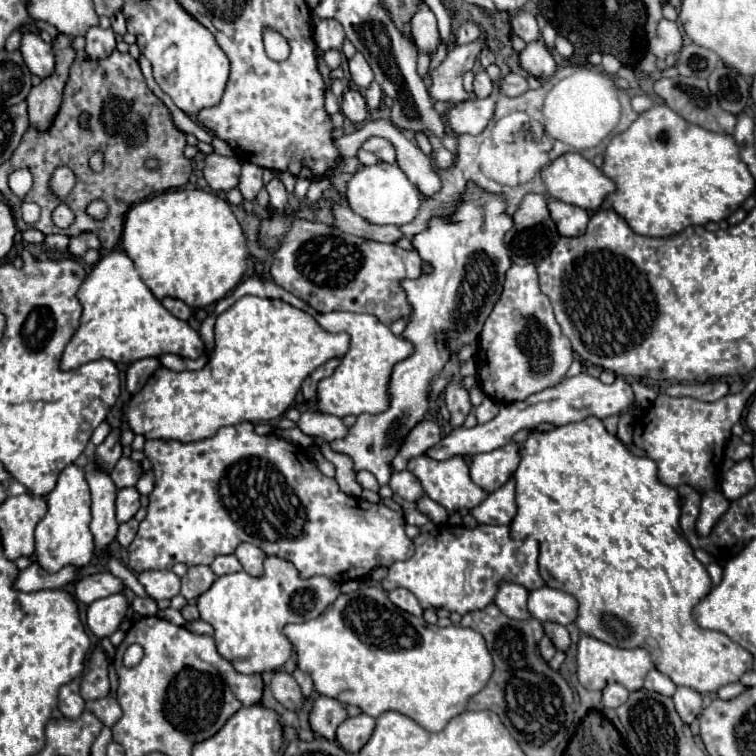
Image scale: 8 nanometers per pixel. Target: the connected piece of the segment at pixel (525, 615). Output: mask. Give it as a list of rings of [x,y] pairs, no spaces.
[[[503,582],[495,596],[495,604],[505,616],[509,616],[513,620],[529,620],[531,614],[527,610],[527,596],[529,596],[529,592],[523,586]]]

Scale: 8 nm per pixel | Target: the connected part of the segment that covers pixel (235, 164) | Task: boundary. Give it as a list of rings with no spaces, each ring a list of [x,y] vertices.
[[[215,152],[205,156],[203,176],[215,192],[229,192],[231,188],[235,188],[239,184],[239,174],[241,174],[239,158],[219,156]]]

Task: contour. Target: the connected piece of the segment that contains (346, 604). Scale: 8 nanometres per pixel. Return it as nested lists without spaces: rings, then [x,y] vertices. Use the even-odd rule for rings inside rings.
[[[361,584],[353,596],[341,594],[321,616],[303,624],[285,626],[285,636],[297,648],[297,666],[311,674],[319,694],[337,698],[343,704],[359,706],[373,718],[387,710],[401,712],[429,732],[441,732],[451,718],[465,712],[469,698],[481,692],[493,674],[493,660],[479,632],[463,626],[441,628],[433,624],[431,628],[425,620],[407,614],[389,602],[383,588],[365,584]]]

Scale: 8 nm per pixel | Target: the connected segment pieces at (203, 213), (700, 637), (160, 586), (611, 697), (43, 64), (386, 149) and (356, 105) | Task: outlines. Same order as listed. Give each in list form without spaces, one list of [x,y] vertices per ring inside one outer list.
[[[169,190],[135,204],[125,220],[123,248],[155,298],[179,298],[191,308],[225,298],[247,270],[247,244],[229,206],[205,190]]]
[[[585,418],[583,422],[565,424],[565,426],[551,430],[551,432],[531,432],[531,436],[525,440],[525,448],[521,450],[521,462],[519,462],[519,468],[515,474],[515,484],[517,484],[515,486],[517,516],[511,522],[511,536],[517,540],[521,540],[521,538],[539,540],[539,544],[541,544],[539,572],[549,588],[567,592],[577,598],[579,616],[577,616],[575,624],[579,626],[581,632],[585,632],[597,640],[603,640],[611,646],[617,646],[617,648],[645,648],[651,654],[651,660],[659,672],[669,676],[677,686],[693,688],[699,694],[711,694],[711,692],[717,692],[725,684],[739,682],[739,678],[753,668],[753,654],[749,650],[745,650],[743,646],[739,646],[737,642],[733,642],[729,636],[725,636],[721,632],[713,632],[713,630],[705,630],[705,628],[697,626],[691,616],[693,606],[709,594],[711,578],[707,574],[707,568],[695,558],[693,548],[689,546],[689,542],[685,540],[685,536],[681,532],[679,516],[677,516],[677,498],[679,498],[677,490],[659,482],[655,462],[645,456],[633,456],[617,436],[611,436],[605,430],[605,426],[599,418]]]
[[[147,570],[141,572],[139,582],[143,584],[145,592],[155,600],[171,600],[179,594],[179,578],[171,570]]]
[[[607,684],[603,688],[603,706],[605,708],[617,708],[623,702],[627,702],[627,698],[629,698],[629,692],[621,684]]]
[[[23,34],[21,42],[21,54],[25,64],[29,66],[31,74],[37,74],[39,78],[47,78],[55,70],[55,54],[53,46],[43,42],[37,34]]]
[[[369,138],[369,140],[363,144],[363,148],[369,150],[369,152],[373,152],[373,154],[377,154],[377,158],[383,160],[383,162],[389,162],[389,164],[395,164],[395,162],[397,162],[397,160],[395,160],[395,148],[393,148],[393,144],[391,144],[389,140],[385,140],[385,138]]]
[[[347,90],[343,94],[343,104],[341,104],[341,112],[351,120],[351,122],[363,122],[367,118],[367,104],[365,98],[359,90]]]

